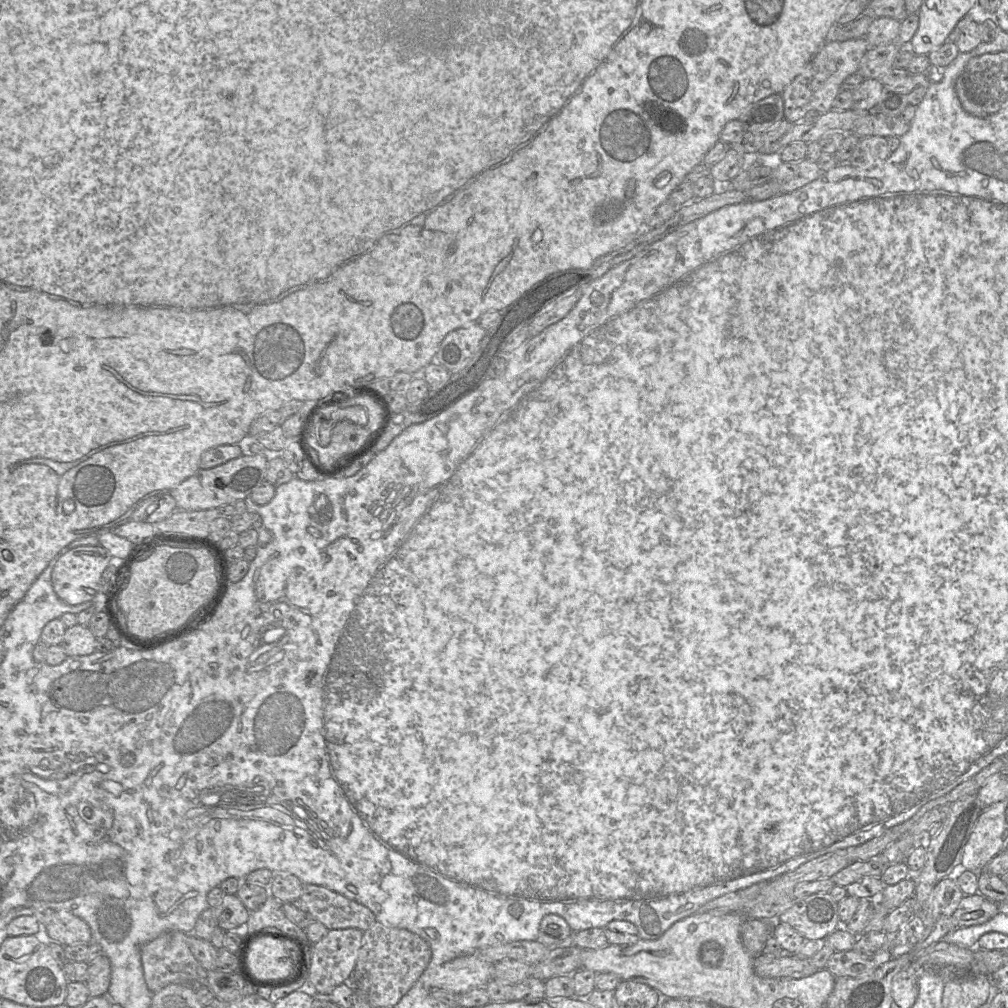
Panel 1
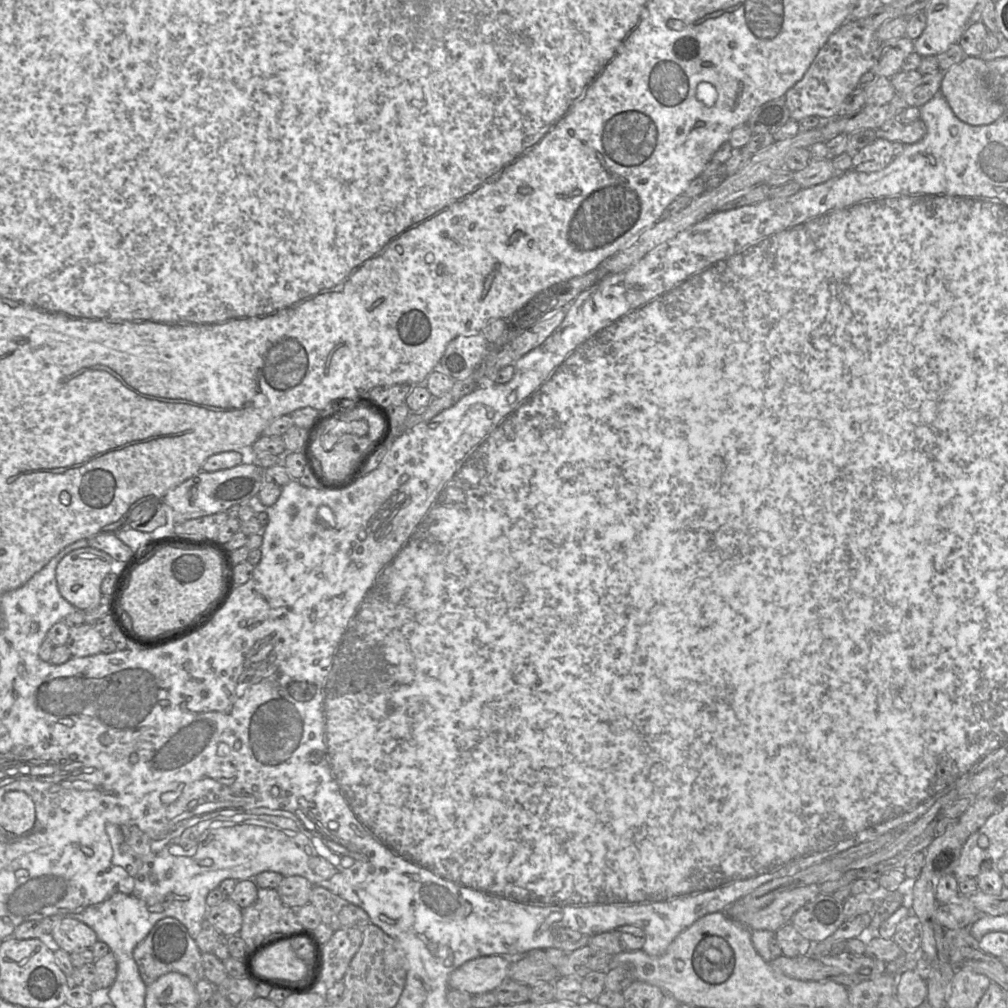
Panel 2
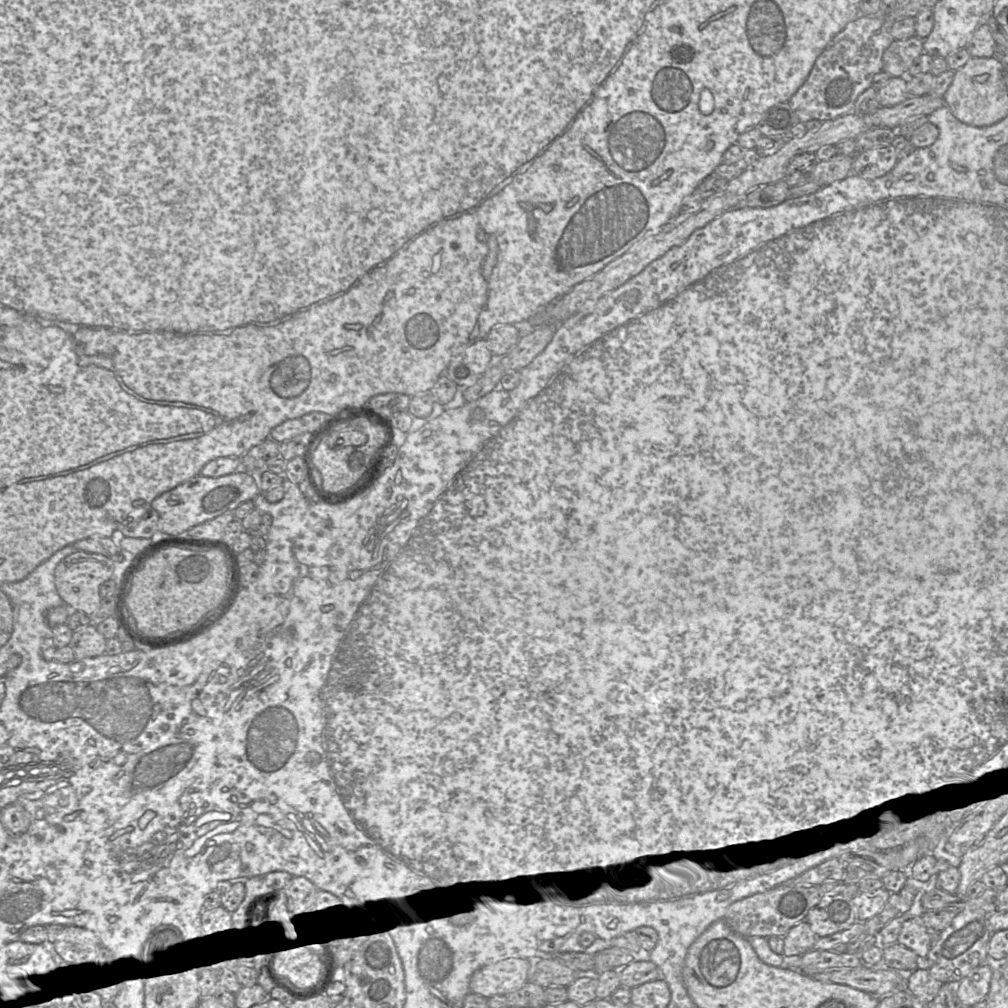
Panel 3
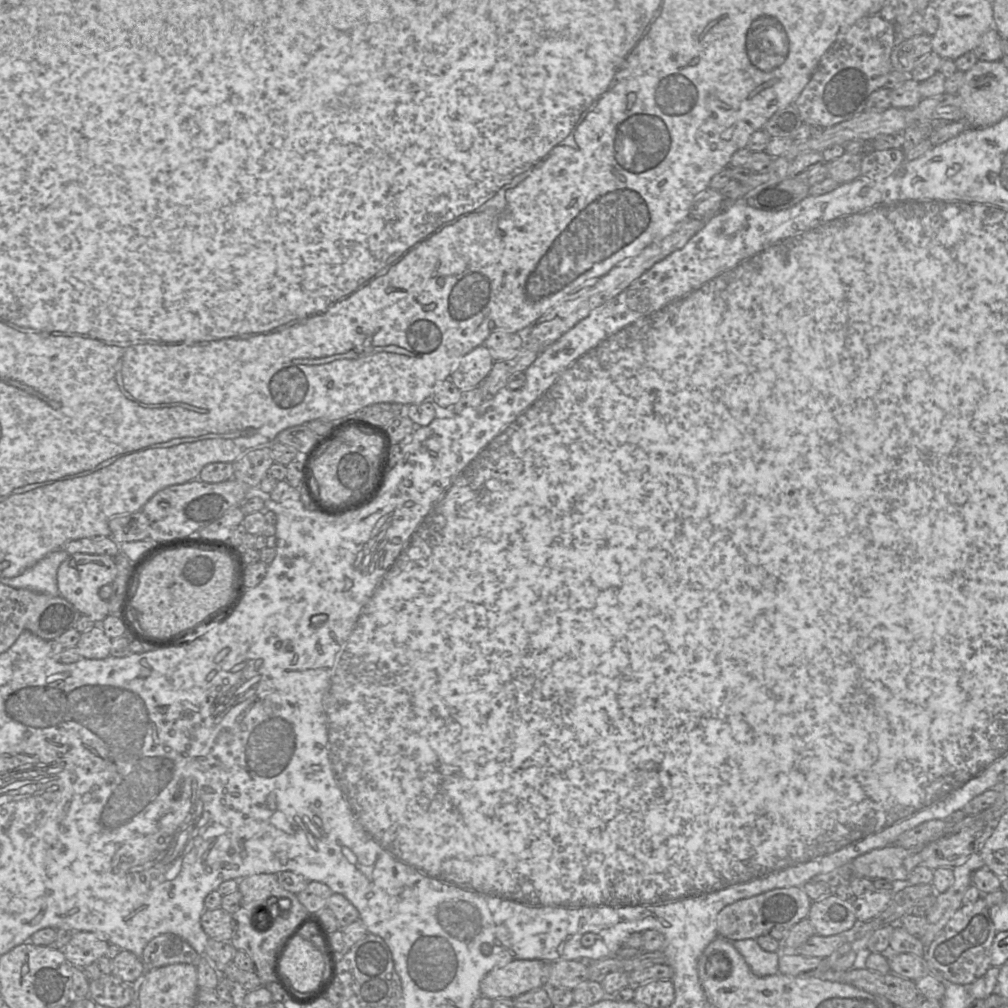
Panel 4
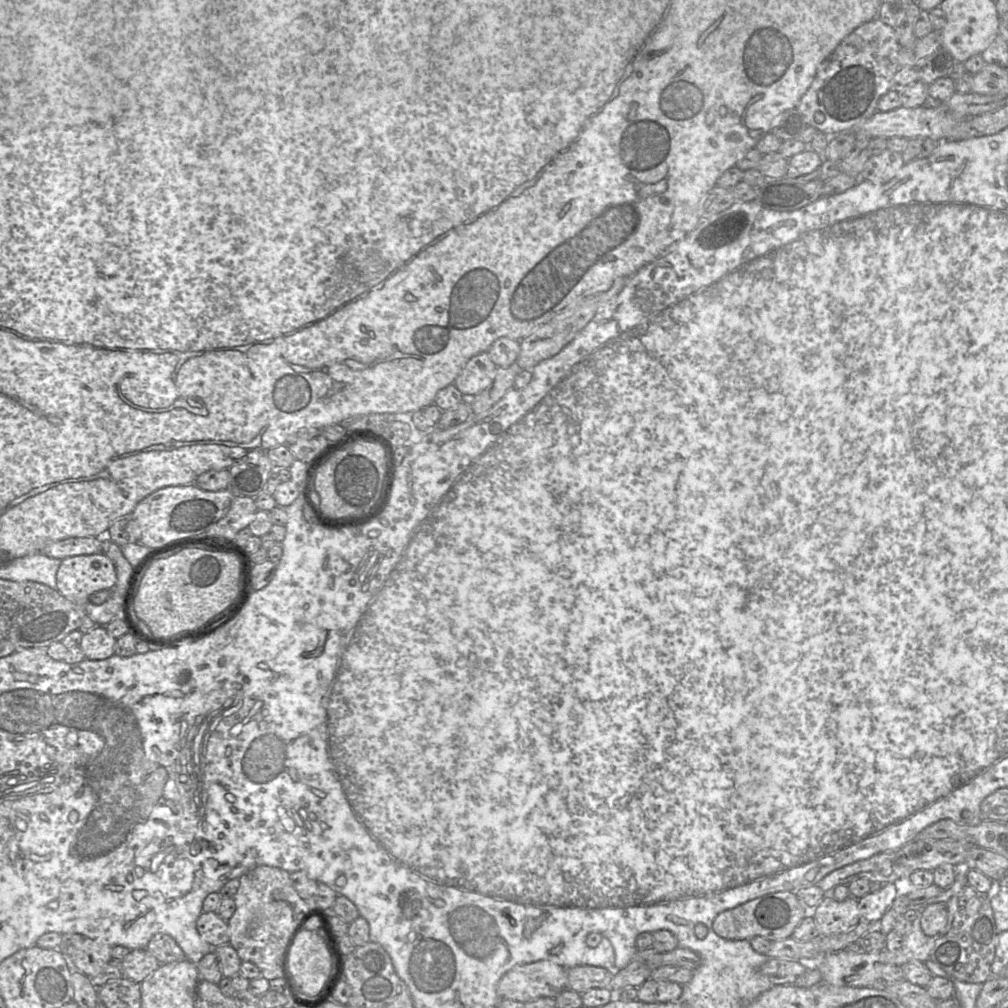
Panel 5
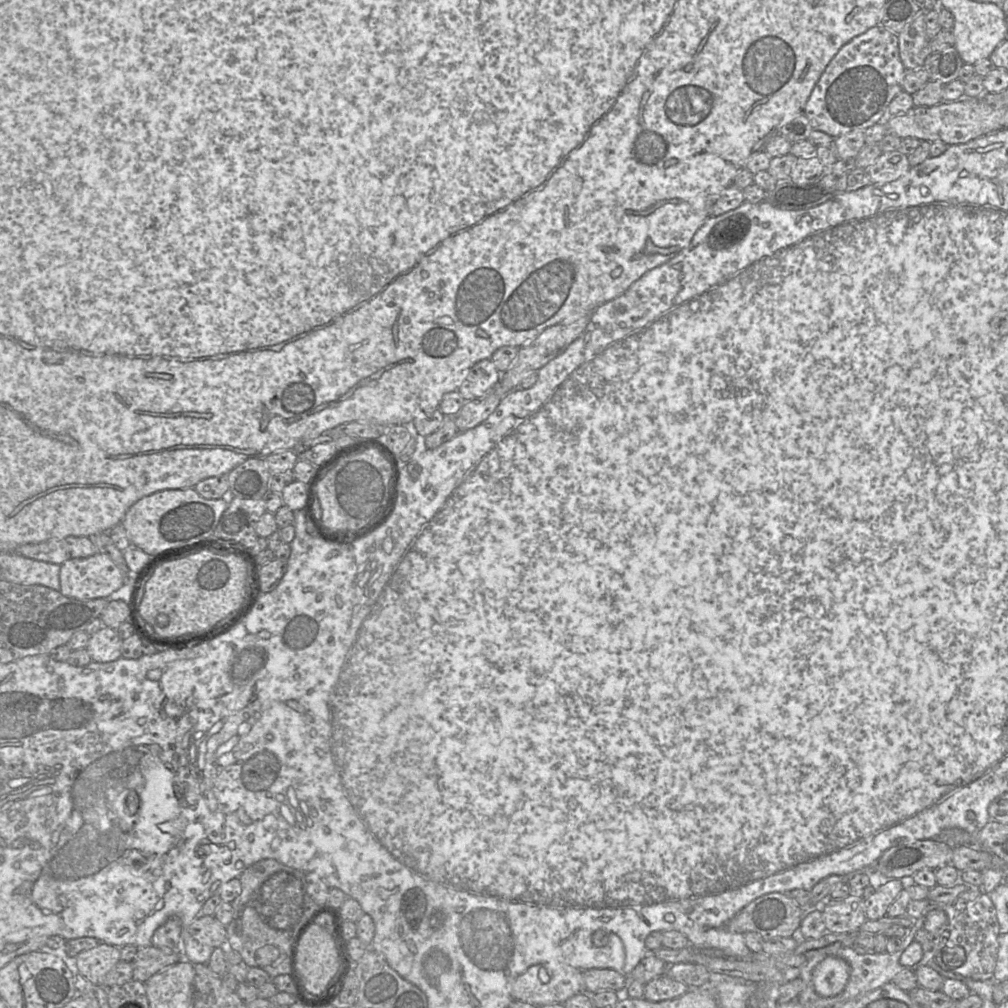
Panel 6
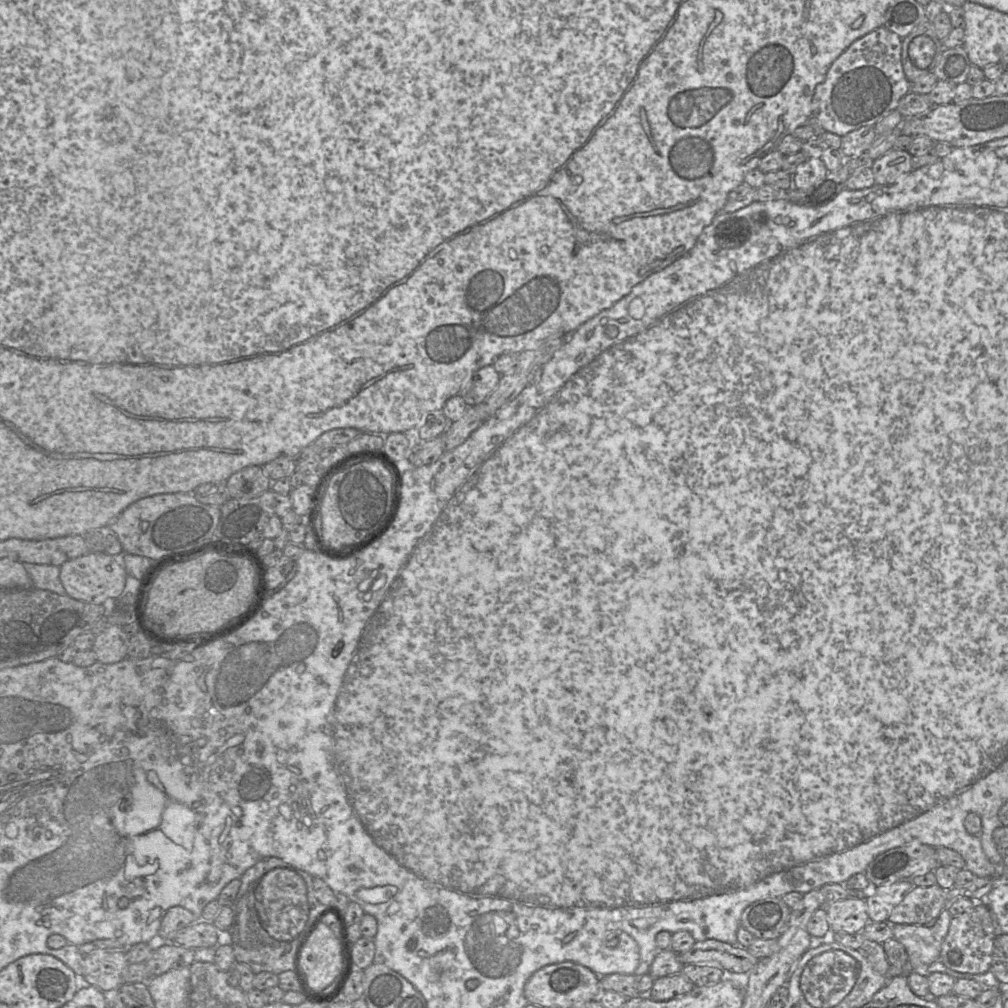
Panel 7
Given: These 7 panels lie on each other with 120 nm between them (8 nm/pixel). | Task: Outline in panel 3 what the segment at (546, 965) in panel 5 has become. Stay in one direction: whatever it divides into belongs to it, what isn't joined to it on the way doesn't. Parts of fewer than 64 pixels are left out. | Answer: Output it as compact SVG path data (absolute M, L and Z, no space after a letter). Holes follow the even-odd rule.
M507 958L482 966L470 978L470 992L490 998L516 991L528 981L530 966L531 961L522 958Z

